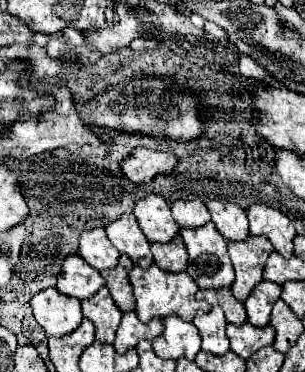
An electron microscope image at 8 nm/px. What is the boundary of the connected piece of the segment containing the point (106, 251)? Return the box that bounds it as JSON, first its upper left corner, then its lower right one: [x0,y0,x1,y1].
[78,229,120,271]

